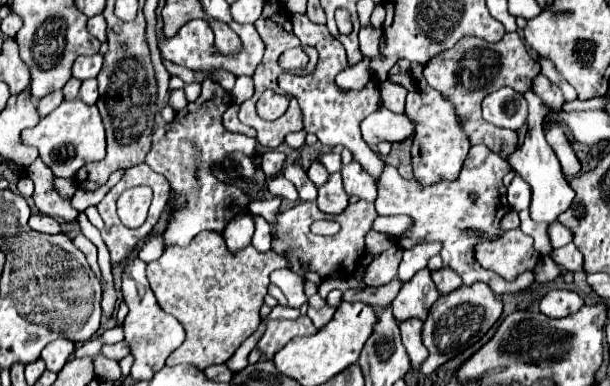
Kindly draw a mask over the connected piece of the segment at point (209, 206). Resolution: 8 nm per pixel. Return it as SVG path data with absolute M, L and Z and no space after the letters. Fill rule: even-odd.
M211 79L203 81L203 91L197 101L189 103L189 107L181 109L175 113L175 119L171 123L171 129L161 135L161 141L153 141L153 147L145 159L145 163L167 177L171 183L171 189L177 193L177 211L171 215L165 231L165 245L189 245L191 239L205 231L223 231L225 225L239 213L247 211L249 197L227 183L221 183L213 173L211 165L219 165L223 171L231 167L229 153L241 151L245 155L255 155L257 153L257 141L255 138L245 137L239 133L229 133L221 125L221 115L225 113L229 105L227 91L221 89L217 83Z

